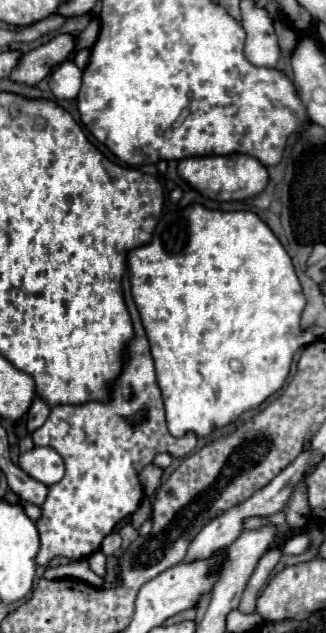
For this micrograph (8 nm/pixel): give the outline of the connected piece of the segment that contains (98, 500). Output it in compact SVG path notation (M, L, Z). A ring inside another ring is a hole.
M124 280L124 298L132 318L134 336L124 350L122 372L112 380L108 400L56 404L44 426L32 432L36 446L52 446L66 464L64 478L50 486L48 498L42 504L42 518L36 522L40 532L36 562L40 566L46 566L54 556L82 560L96 552L116 524L138 508L144 496L144 488L138 478L140 470L160 452L184 458L196 448L194 434L174 438L166 428L162 396L154 376L154 362L128 280ZM140 412L144 412L144 420L140 424L132 424L134 416Z

